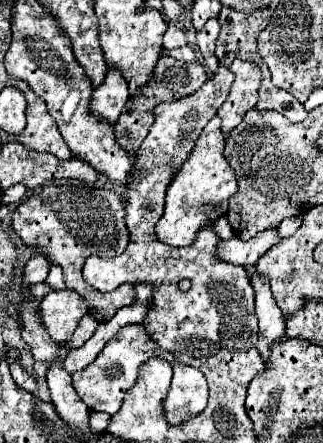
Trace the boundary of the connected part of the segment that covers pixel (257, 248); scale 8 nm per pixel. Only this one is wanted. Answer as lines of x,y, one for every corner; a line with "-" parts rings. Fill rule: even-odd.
276,229
264,231
248,241
242,241
240,237
222,239
216,249
216,259
232,265
242,265
244,269
252,267
274,243
278,243

